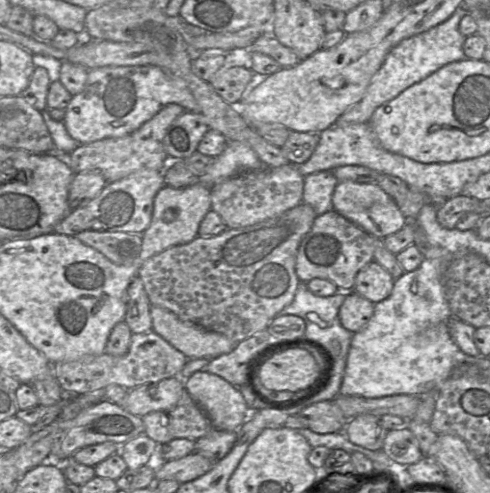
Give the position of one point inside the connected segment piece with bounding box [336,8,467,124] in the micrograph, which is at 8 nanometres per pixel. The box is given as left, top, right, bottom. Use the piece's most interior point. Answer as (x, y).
(415, 58)

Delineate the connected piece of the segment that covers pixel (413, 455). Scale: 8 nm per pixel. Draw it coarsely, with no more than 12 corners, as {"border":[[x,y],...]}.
{"border":[[407,425],[389,430],[382,450],[401,465],[423,457]]}

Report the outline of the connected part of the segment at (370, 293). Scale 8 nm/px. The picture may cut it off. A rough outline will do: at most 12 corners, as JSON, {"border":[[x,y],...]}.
{"border":[[372,261],[353,291],[376,304],[391,295],[388,270]]}

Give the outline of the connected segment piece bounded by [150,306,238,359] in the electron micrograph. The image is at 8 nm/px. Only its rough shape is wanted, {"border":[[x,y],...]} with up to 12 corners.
{"border":[[150,306],[152,331],[188,359],[213,359],[238,342]]}

